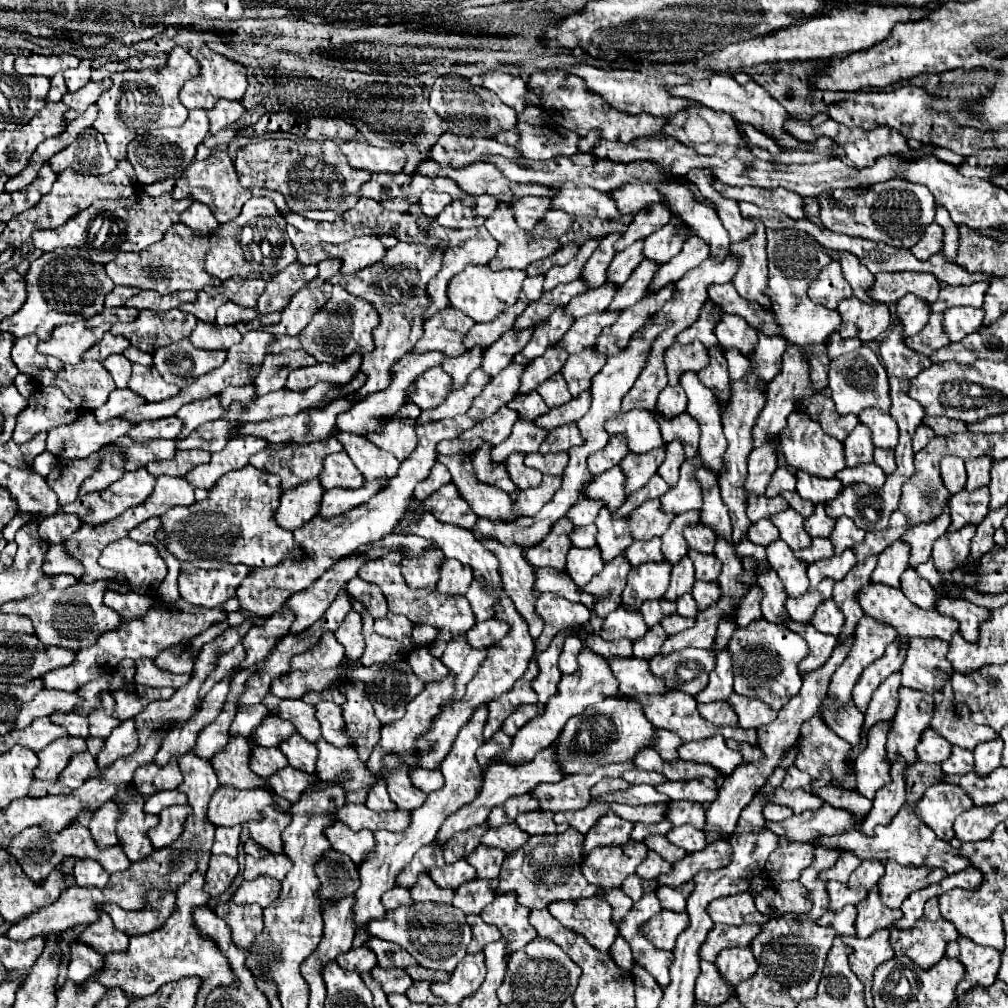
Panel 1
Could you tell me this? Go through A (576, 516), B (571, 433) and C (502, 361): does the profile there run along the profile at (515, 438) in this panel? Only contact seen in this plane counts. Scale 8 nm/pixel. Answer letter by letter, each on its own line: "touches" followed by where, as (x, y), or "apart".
A: apart
B: touches (542, 442)
C: apart

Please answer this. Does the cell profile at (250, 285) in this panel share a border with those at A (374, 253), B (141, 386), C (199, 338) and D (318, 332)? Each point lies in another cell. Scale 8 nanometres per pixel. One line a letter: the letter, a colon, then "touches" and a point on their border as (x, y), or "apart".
A: apart
B: apart
C: apart
D: apart

